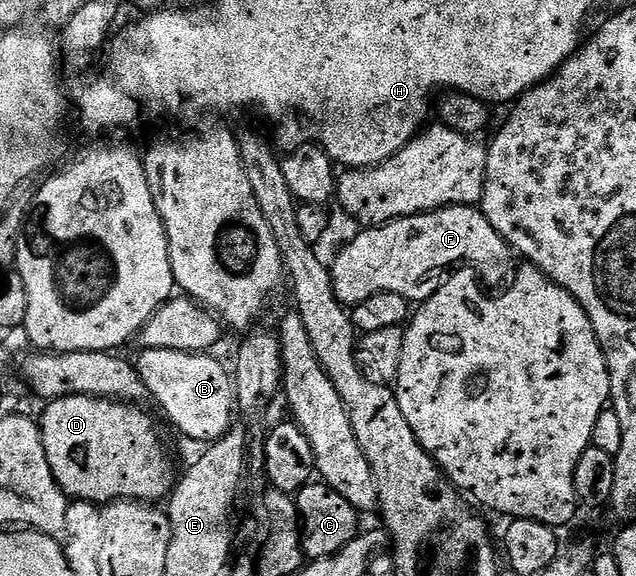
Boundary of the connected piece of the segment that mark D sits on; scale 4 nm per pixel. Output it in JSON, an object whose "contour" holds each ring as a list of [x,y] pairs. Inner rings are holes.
{"contour":[[[64,396],[58,400],[48,401],[44,405],[45,413],[39,416],[39,427],[43,438],[43,450],[47,454],[47,466],[51,468],[51,474],[55,482],[61,487],[66,496],[75,500],[86,500],[98,506],[111,504],[119,500],[139,500],[142,502],[161,502],[172,493],[175,487],[175,472],[173,476],[173,460],[161,441],[161,432],[157,424],[147,413],[133,402],[118,402],[115,400],[100,400],[94,396]]]}

